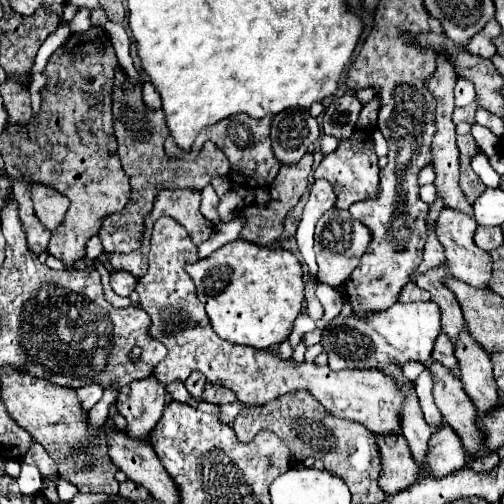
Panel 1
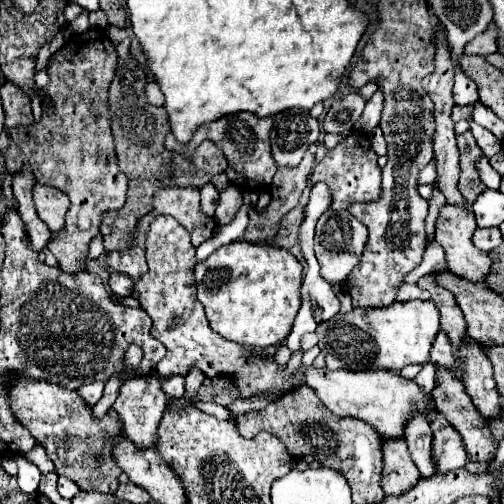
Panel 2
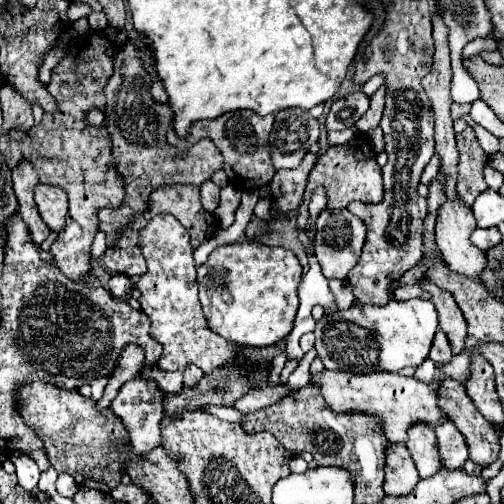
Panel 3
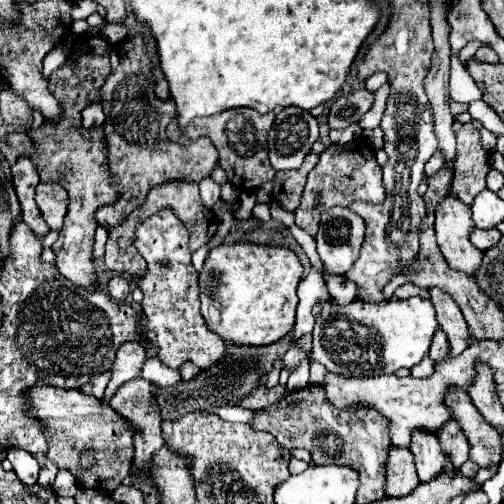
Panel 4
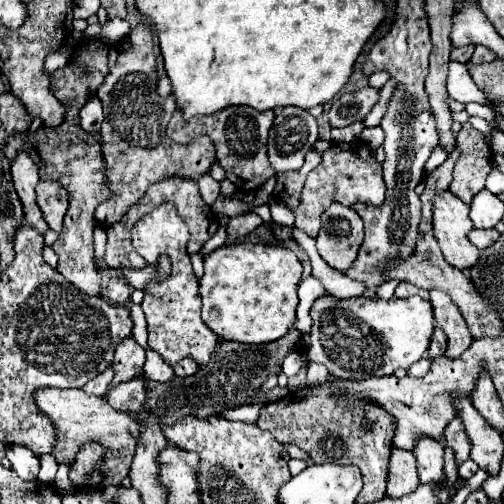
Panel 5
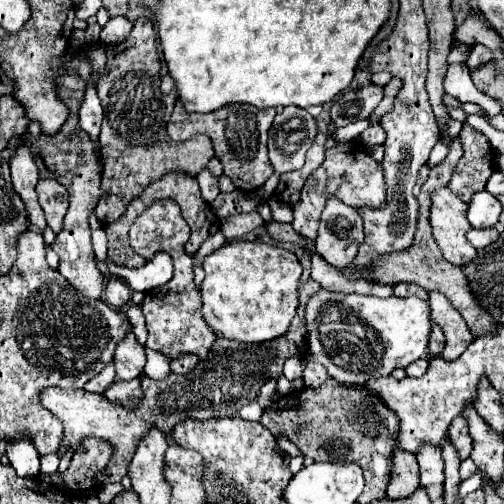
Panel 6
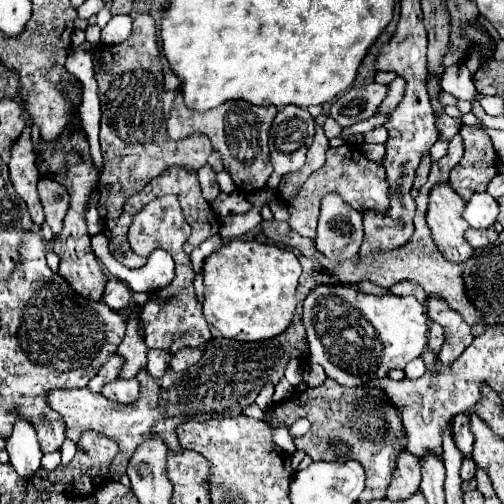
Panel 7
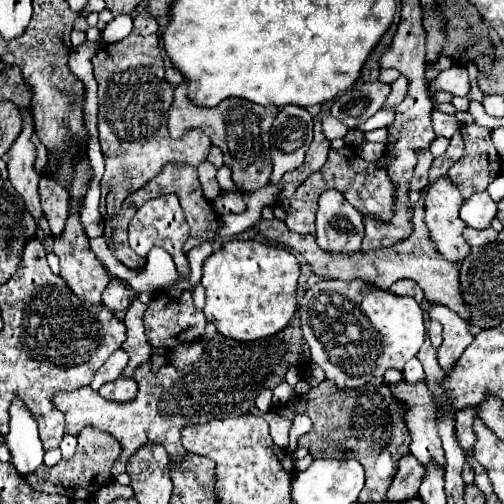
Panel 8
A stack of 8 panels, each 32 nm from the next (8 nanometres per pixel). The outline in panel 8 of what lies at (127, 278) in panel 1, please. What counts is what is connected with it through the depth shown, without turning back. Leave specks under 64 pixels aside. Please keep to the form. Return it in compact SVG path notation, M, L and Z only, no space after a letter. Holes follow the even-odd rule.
M112 278L110 284L106 286L104 294L102 294L102 304L104 304L106 308L110 308L112 312L122 314L122 312L130 306L132 294L134 294L134 292L132 292L132 288L130 288L126 282L122 282L122 280L118 280L118 278Z

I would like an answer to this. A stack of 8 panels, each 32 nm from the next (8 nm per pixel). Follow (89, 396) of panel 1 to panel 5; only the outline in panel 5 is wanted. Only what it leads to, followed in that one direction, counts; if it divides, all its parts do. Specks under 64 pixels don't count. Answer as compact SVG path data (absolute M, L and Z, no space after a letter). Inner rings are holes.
M108 368L108 370L104 370L102 374L98 374L96 378L92 378L82 390L88 392L88 394L104 396L104 394L106 394L106 388L108 388L108 384L110 384L110 380L112 380L112 376L114 376L114 372L112 372L112 368Z

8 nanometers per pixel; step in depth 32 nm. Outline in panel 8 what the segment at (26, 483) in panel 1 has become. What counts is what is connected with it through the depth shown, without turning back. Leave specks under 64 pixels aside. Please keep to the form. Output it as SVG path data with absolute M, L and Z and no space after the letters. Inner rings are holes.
M16 398L10 408L10 432L6 436L6 446L14 468L20 472L20 476L28 476L42 464L44 448L38 438L36 420L20 402L22 400Z

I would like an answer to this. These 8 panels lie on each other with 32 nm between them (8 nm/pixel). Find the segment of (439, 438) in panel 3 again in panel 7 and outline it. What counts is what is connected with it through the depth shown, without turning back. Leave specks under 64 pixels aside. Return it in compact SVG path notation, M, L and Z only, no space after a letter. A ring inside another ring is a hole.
M458 414L452 420L452 438L456 442L456 446L460 448L462 456L466 458L472 452L472 444L474 444L474 436L470 432L470 422L466 414Z

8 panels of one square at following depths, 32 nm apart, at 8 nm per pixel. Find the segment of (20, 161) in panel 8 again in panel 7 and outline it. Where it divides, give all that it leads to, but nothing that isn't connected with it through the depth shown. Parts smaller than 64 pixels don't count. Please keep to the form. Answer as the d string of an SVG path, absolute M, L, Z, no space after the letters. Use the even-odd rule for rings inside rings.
M30 126L24 128L22 136L14 144L14 148L10 152L8 166L10 166L12 186L16 188L16 192L26 202L28 212L32 216L32 222L36 226L42 226L44 224L44 212L42 212L38 192L36 192L36 184L40 180L40 174L36 168L36 154L34 154L34 148L30 142Z

